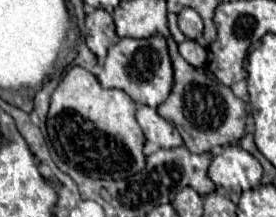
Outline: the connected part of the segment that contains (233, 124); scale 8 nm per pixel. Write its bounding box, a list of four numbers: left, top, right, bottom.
[158,36,246,154]

